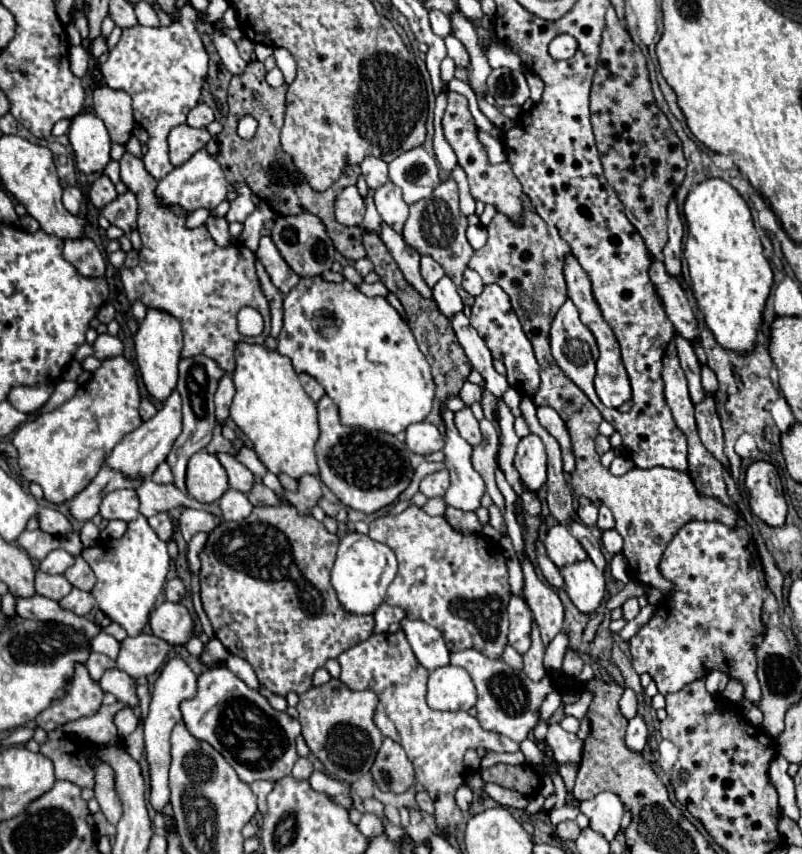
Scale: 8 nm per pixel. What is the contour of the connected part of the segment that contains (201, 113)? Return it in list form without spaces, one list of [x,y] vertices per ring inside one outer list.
[[[197,104],[189,114],[187,114],[187,124],[191,128],[205,128],[209,122],[213,122],[213,110],[207,104]]]

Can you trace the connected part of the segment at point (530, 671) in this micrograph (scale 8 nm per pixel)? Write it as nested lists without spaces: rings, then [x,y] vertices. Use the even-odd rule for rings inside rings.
[[[533,624],[533,632],[531,632],[531,638],[533,638],[533,644],[531,648],[523,654],[523,662],[525,662],[525,674],[531,678],[531,680],[541,680],[547,672],[543,668],[543,642],[541,642],[541,636],[539,636],[539,628],[537,624]]]

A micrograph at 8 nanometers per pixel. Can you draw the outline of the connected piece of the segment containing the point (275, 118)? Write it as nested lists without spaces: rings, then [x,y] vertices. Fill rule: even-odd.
[[[253,60],[247,64],[247,70],[241,76],[233,76],[233,80],[229,84],[229,96],[227,96],[229,114],[223,120],[221,134],[217,134],[209,140],[209,144],[207,144],[209,154],[221,164],[229,184],[235,184],[237,180],[245,180],[245,184],[249,184],[253,194],[259,196],[277,216],[291,216],[291,214],[301,214],[301,212],[311,212],[311,214],[319,216],[321,222],[325,224],[325,230],[327,230],[329,238],[333,240],[335,248],[345,258],[349,258],[349,260],[365,258],[367,252],[363,248],[361,230],[339,224],[333,214],[333,204],[335,204],[335,198],[341,194],[341,190],[351,184],[357,184],[357,178],[361,174],[359,166],[345,168],[341,180],[337,180],[337,184],[333,188],[329,188],[325,192],[313,192],[309,188],[309,184],[305,184],[305,178],[297,172],[297,168],[293,168],[289,156],[285,156],[285,152],[281,152],[281,144],[279,144],[281,110],[285,110],[287,84],[283,84],[279,88],[271,88],[265,82],[265,74],[267,74],[265,66],[257,60]],[[253,92],[257,92],[259,96],[253,96]],[[245,114],[251,114],[259,122],[259,130],[253,140],[241,140],[237,136],[237,120]]]

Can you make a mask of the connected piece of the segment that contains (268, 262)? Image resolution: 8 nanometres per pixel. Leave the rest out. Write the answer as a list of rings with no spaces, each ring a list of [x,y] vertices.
[[[269,236],[261,238],[257,258],[263,262],[267,274],[271,276],[271,282],[279,288],[281,294],[289,294],[289,290],[299,282],[299,276],[285,264],[285,260],[277,252],[277,246]]]

